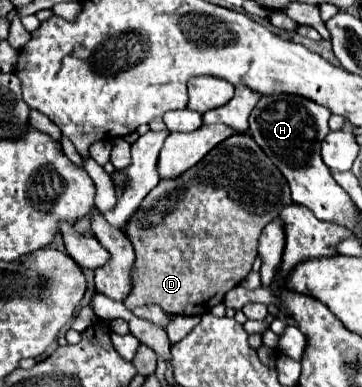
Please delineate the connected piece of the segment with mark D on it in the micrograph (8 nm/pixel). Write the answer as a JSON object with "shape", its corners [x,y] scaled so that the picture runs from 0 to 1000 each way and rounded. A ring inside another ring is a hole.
{"shape":[[[677,344],[633,354],[494,457],[445,463],[345,581],[345,607],[373,643],[362,757],[345,773],[351,798],[428,783],[456,809],[561,814],[583,793],[616,783],[622,757],[655,742],[693,700],[727,587],[771,561],[782,535],[804,525],[809,514],[787,457],[693,359],[693,349]]]}

